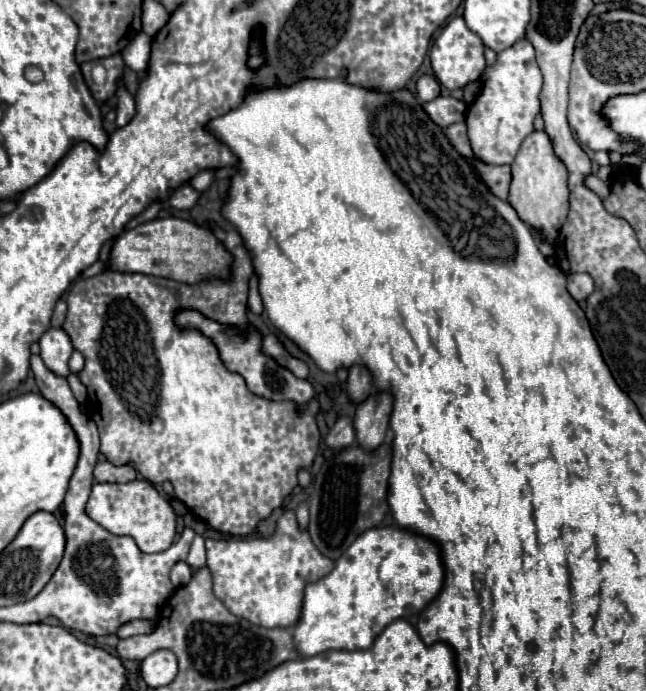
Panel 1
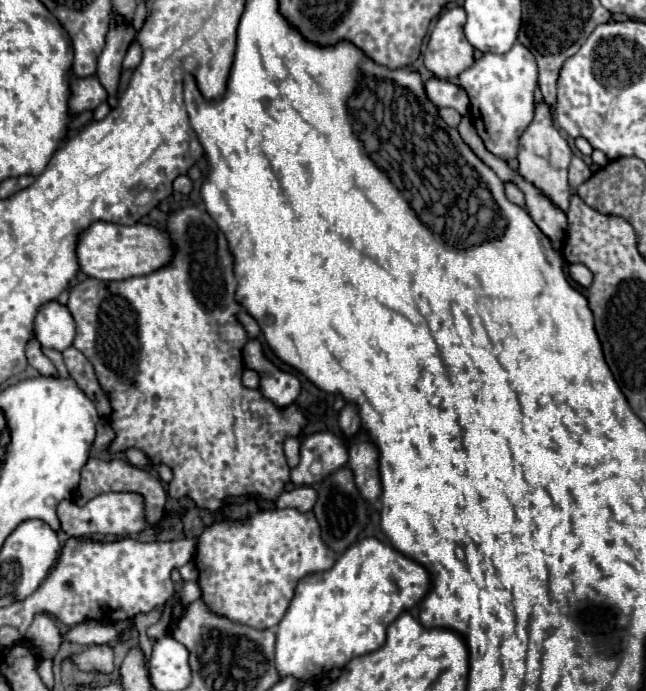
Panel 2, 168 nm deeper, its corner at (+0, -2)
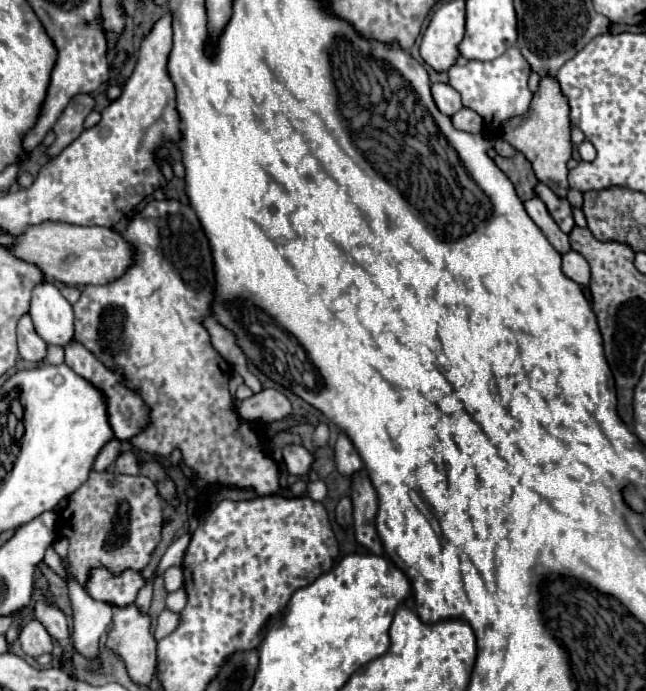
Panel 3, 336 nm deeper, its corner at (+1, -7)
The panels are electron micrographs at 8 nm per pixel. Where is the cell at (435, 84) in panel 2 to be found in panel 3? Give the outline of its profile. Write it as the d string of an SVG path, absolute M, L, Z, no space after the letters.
M433 83L431 91L433 91L433 99L435 99L435 103L437 103L441 113L451 117L451 115L455 115L461 109L461 97L451 85L447 85L447 83Z

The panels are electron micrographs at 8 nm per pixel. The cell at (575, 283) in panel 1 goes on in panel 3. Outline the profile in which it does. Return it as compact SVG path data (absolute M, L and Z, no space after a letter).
M569 251L563 255L563 273L579 285L589 283L589 265L581 253Z

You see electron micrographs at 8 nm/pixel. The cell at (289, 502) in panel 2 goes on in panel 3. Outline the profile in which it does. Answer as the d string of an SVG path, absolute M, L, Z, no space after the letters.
M317 479L317 481L313 481L313 483L309 483L309 487L307 487L307 495L311 497L311 499L319 499L319 501L323 501L325 499L325 495L327 495L327 489L325 489L325 483L321 481L321 479Z

